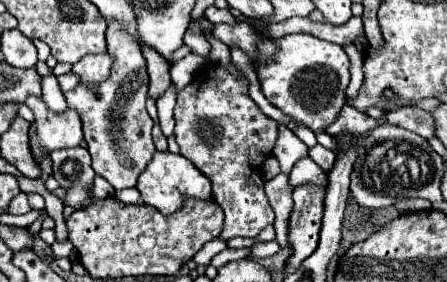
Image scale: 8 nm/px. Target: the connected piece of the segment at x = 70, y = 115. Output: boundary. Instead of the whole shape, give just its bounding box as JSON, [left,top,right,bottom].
[25,97,83,151]

